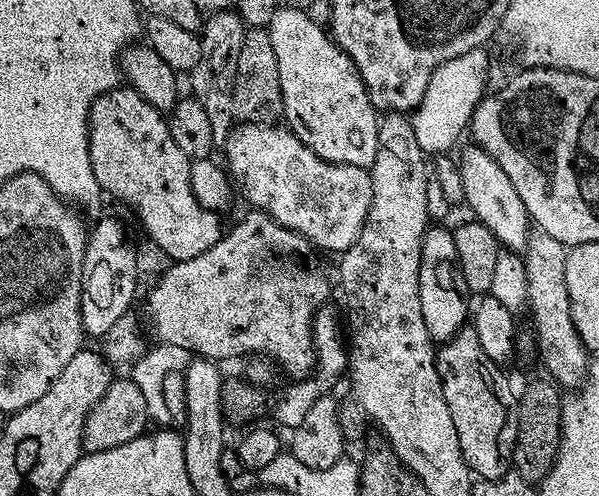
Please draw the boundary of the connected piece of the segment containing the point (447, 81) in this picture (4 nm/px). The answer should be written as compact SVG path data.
M485 48L471 50L461 57L443 63L431 75L426 93L414 113L415 136L426 155L436 156L451 152L460 135L471 124L472 115L487 92L486 81L490 59Z

